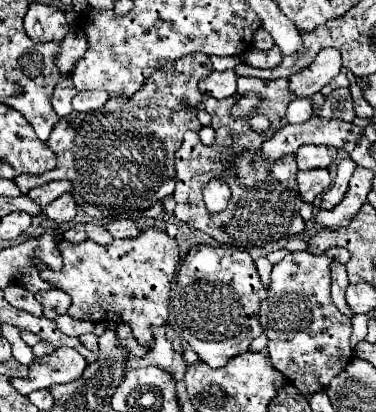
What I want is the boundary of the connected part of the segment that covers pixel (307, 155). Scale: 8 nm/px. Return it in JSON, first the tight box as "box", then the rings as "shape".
{"box":[296,145,336,169],"shape":[[[304,145],[304,149],[298,149],[296,153],[298,169],[326,169],[334,159],[336,149],[324,145]]]}

